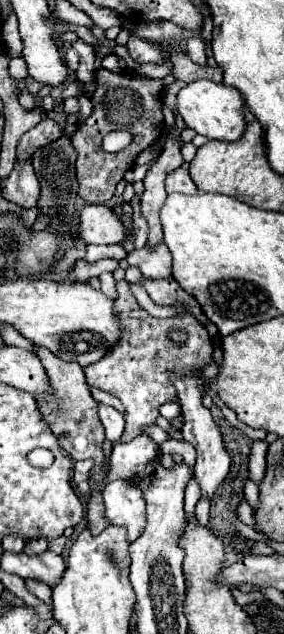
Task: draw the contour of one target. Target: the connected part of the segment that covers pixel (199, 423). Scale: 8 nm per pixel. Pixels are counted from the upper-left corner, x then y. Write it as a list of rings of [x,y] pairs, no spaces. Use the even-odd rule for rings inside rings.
[[[199,377],[199,383],[191,383],[191,379],[175,379],[175,389],[177,389],[177,397],[179,397],[179,405],[183,411],[183,427],[181,433],[185,437],[185,441],[189,441],[195,449],[197,449],[197,461],[195,461],[195,481],[199,483],[201,489],[201,497],[205,499],[215,499],[217,497],[217,487],[225,481],[225,477],[229,475],[229,465],[231,465],[231,457],[225,451],[219,427],[215,425],[209,409],[203,407],[201,397],[205,393],[203,387],[203,379]]]

